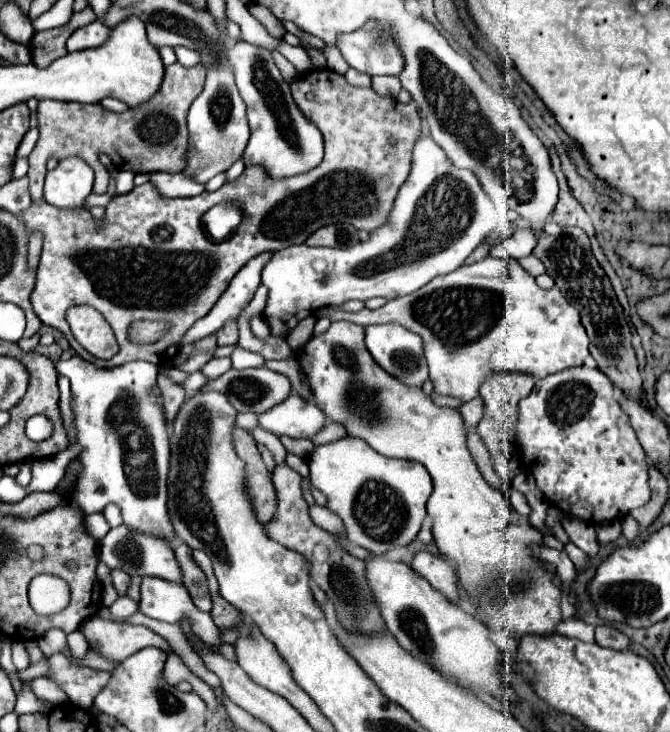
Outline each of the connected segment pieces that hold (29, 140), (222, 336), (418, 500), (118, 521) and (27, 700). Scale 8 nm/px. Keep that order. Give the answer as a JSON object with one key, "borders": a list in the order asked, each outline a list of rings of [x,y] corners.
{"borders":[[[[36,127],[26,133],[26,137],[24,137],[24,141],[22,141],[20,149],[18,149],[18,157],[28,157],[28,155],[32,153],[32,149],[34,149],[34,145],[36,145],[36,141],[38,141],[38,135],[40,135],[40,133],[38,133]]],[[[226,325],[224,329],[220,329],[220,331],[214,333],[220,347],[222,345],[236,345],[238,343],[238,331],[236,331],[236,327],[238,325]]],[[[346,435],[344,439],[318,445],[308,457],[312,485],[328,497],[328,509],[336,513],[344,527],[348,541],[364,547],[374,555],[384,555],[398,545],[408,545],[420,531],[426,517],[426,501],[432,493],[432,481],[420,463],[408,459],[392,459],[376,453],[366,441]]],[[[108,504],[103,510],[103,514],[111,528],[123,524],[120,508],[116,504]]],[[[28,681],[22,683],[22,691],[18,693],[18,703],[14,707],[14,711],[18,715],[22,715],[22,713],[50,713],[52,707],[54,705],[50,701],[44,701],[32,693]]]]}

